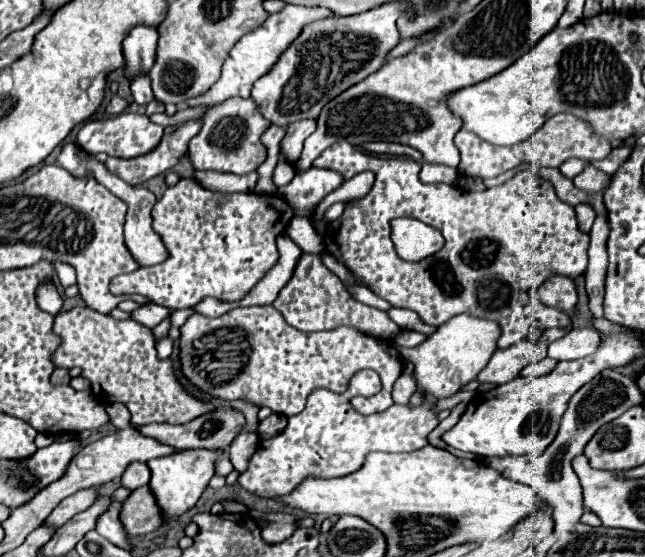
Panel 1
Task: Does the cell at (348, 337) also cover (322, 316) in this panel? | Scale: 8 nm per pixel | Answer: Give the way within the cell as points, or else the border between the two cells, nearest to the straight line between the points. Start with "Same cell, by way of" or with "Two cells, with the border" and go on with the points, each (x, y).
Two cells, with the border (283, 316), (290, 326), (300, 330), (300, 332), (322, 332), (347, 326), (357, 328), (360, 332), (364, 332), (368, 336), (387, 343)

